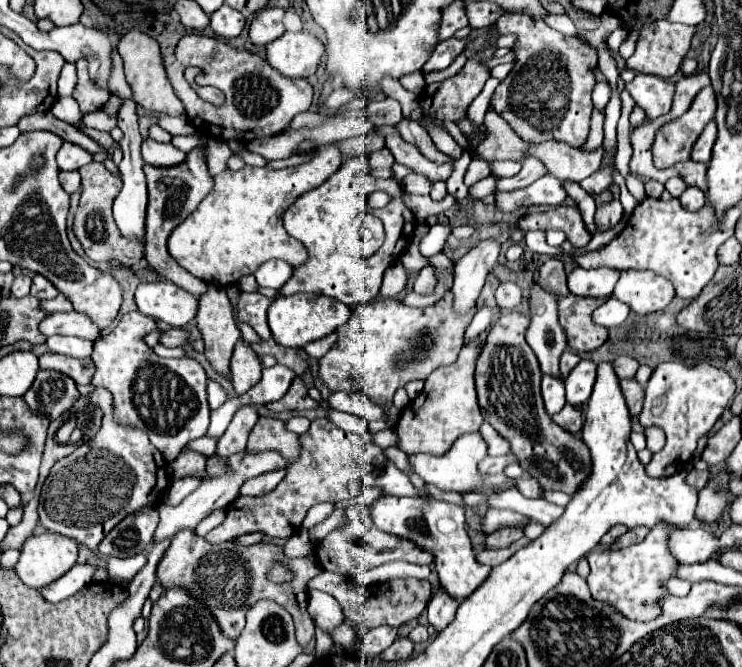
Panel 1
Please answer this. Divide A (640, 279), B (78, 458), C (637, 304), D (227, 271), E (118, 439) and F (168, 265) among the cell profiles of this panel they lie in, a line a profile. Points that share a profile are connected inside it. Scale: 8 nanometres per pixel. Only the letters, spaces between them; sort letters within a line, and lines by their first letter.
A C
B E
D
F

